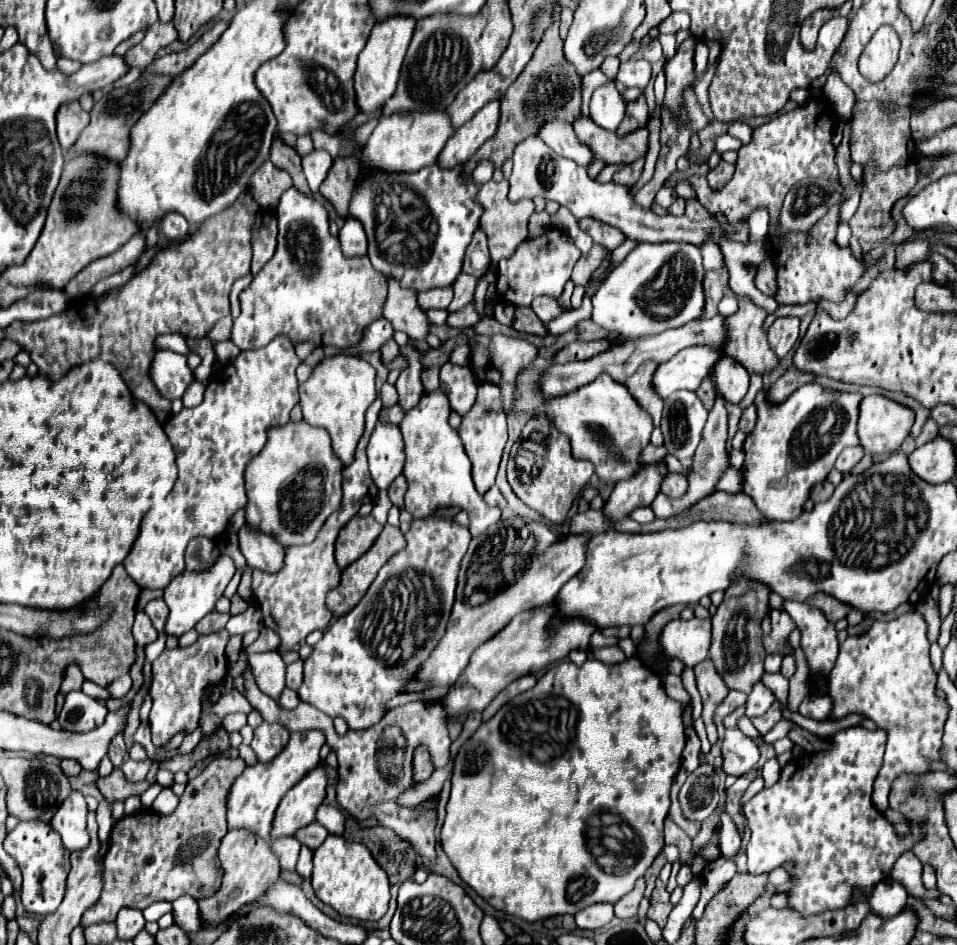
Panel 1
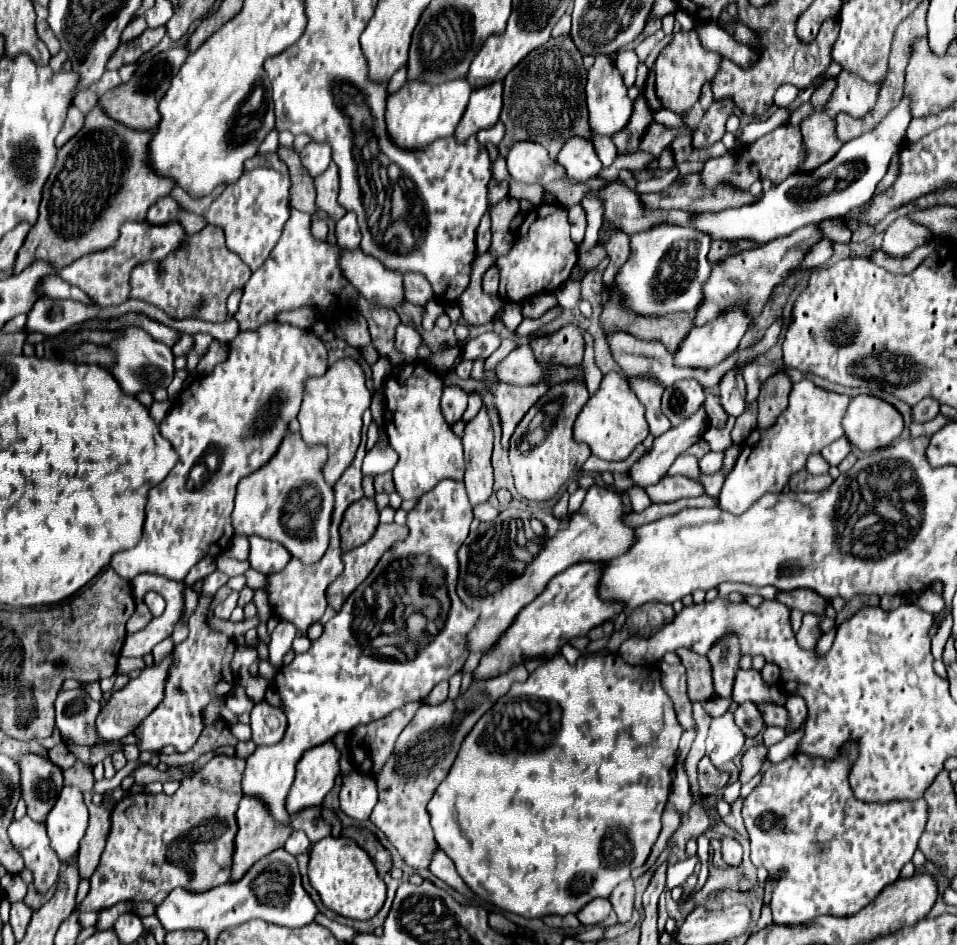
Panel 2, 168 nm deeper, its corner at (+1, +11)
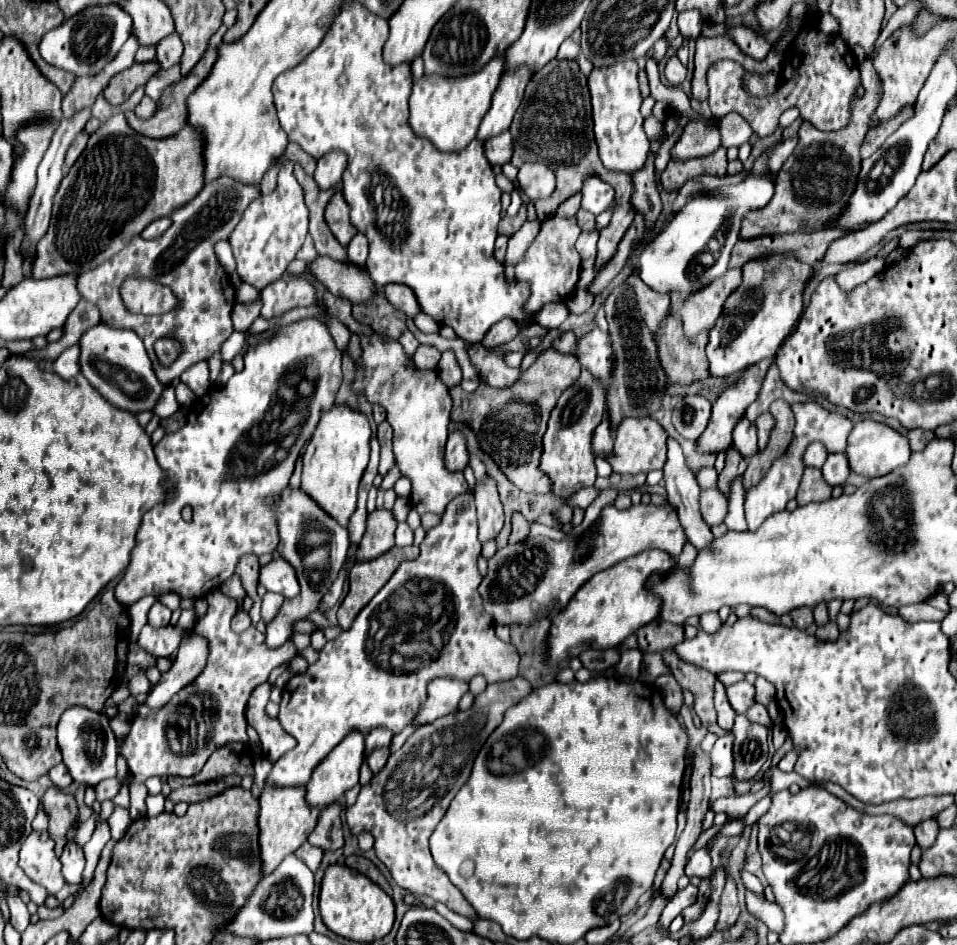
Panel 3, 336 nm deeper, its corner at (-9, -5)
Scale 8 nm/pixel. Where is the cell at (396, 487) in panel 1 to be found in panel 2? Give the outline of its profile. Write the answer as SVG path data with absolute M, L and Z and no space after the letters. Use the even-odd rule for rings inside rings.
M385 472L385 474L379 474L375 476L375 492L395 492L395 486L393 486L393 476L391 472Z

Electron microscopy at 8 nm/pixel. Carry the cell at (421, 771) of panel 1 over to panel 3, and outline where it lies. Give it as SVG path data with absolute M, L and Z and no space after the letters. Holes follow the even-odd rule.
M523 678L489 684L485 692L475 696L471 710L453 712L437 718L433 724L417 728L405 740L401 750L391 754L387 764L373 776L373 780L361 788L357 802L345 810L353 836L369 832L375 838L373 850L389 868L397 886L411 894L425 894L469 920L477 920L477 912L451 884L451 880L447 880L443 872L437 872L429 852L429 836L445 816L459 788L469 780L477 752L489 734L501 724L505 710L519 704L519 700L529 692L531 684Z

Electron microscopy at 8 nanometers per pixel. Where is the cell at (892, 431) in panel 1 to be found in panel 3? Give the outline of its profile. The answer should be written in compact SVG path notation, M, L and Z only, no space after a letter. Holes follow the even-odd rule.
M861 420L853 426L851 434L849 434L849 442L847 442L847 462L851 472L867 476L867 478L879 478L885 476L901 466L905 466L909 462L909 442L905 436L901 436L899 432L895 432L893 428L873 422L873 420Z

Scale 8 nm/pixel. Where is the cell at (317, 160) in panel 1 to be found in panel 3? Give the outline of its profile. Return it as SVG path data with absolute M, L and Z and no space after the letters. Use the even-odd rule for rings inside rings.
M331 150L321 160L317 160L317 170L315 170L315 180L321 190L333 188L335 184L341 182L341 176L347 168L347 154L339 150Z

